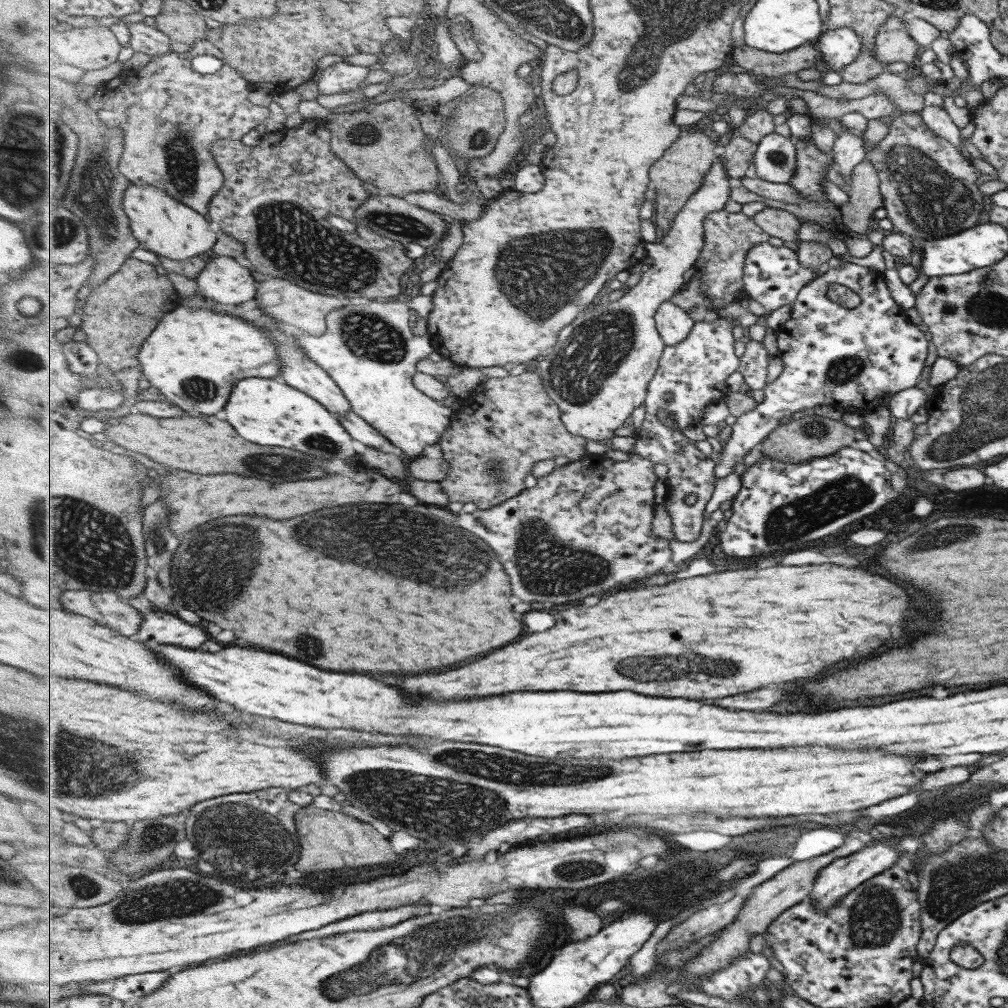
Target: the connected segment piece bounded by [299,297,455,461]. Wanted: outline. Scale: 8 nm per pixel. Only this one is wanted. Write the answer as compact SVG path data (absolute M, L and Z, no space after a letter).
M360 297L354 299L354 302L355 304L351 306L335 309L327 315L328 327L325 334L318 337L309 333L300 335L299 346L340 386L346 398L351 402L352 411L379 430L391 441L391 444L403 451L406 460L422 457L425 446L437 444L441 440L455 413L450 407L441 406L439 401L430 398L430 395L424 394L418 386L415 386L414 376L419 372L419 362L436 351L433 343L430 342L430 335L415 336L413 334L409 326L411 308L403 301L379 302L379 300L367 300L365 297Z

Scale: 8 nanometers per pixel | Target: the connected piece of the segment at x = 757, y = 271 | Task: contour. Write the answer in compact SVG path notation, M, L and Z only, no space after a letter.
M761 243L751 247L745 259L744 290L769 311L779 310L781 306L793 305L799 292L807 283L816 279L816 269L805 267L799 261L798 251L787 246L775 247L769 243Z

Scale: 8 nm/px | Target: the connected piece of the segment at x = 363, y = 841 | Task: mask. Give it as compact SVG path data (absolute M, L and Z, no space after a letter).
M309 803L305 807L301 807L299 814L295 815L295 822L299 829L299 838L302 844L297 867L307 874L309 872L313 874L319 871L334 871L395 862L395 852L391 850L386 836L379 834L371 826L371 823L348 816L341 810L323 810L323 808Z

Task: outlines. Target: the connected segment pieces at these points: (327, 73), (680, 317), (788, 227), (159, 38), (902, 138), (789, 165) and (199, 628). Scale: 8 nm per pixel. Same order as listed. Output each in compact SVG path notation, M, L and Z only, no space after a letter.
M337 62L324 70L318 81L319 92L325 96L331 96L331 94L341 94L349 90L360 91L359 86L367 80L369 72L371 72L370 67Z
M671 299L659 306L659 310L655 314L655 324L657 324L657 330L661 332L663 340L671 346L683 342L695 326L691 316Z
M765 207L753 216L754 221L767 231L771 236L788 241L799 241L799 228L801 221L799 218L779 208Z
M143 22L129 24L130 40L129 46L135 52L153 56L162 56L171 52L173 48L169 45L168 34L161 32L155 25L147 26Z
M901 113L891 119L887 134L871 149L865 148L864 158L876 170L882 207L886 210L886 218L890 220L893 232L913 236L922 242L957 234L977 224L983 200L977 186L990 177L982 176L953 144L929 130L918 113Z
M771 133L762 138L753 162L757 177L767 182L789 184L797 170L796 148L793 136Z
M150 608L144 611L143 617L145 622L135 638L141 638L141 642L149 648L171 644L195 649L209 640L203 624L193 626L181 620L176 614Z

